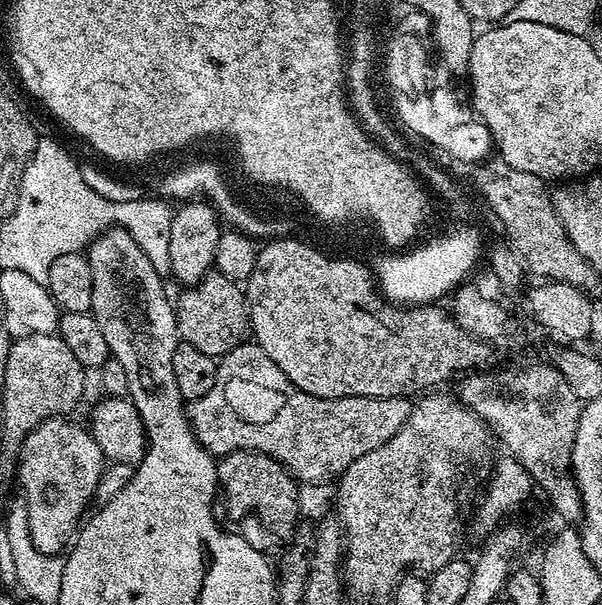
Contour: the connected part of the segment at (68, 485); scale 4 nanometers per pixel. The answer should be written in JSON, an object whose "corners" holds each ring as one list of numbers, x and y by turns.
{"corners":[[57,416,38,423,26,435,19,453,18,480,24,492,22,500,28,507,30,539,44,553,53,555,59,554,60,548,67,546,77,532,85,516,84,504,95,498,106,468,102,447,98,447,91,432,68,420,72,419]]}

